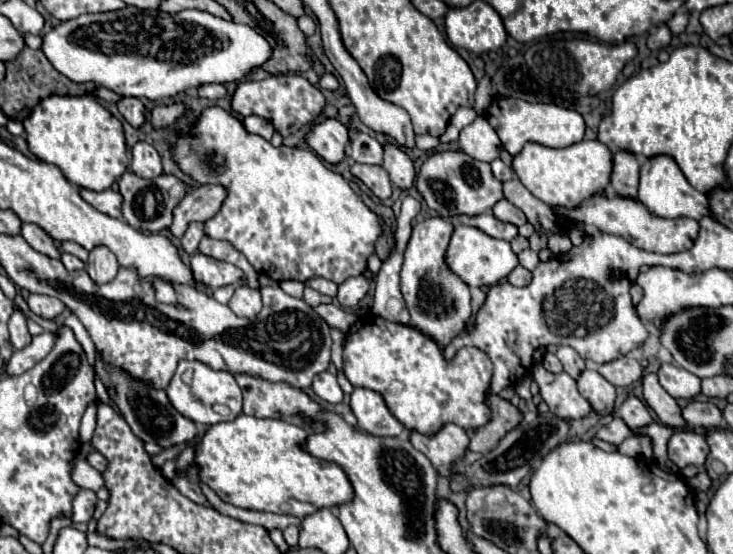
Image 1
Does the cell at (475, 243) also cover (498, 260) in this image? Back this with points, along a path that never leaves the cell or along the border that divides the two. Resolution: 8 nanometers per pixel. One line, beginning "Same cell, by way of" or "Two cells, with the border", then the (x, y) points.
Same cell, by way of (487, 251)

